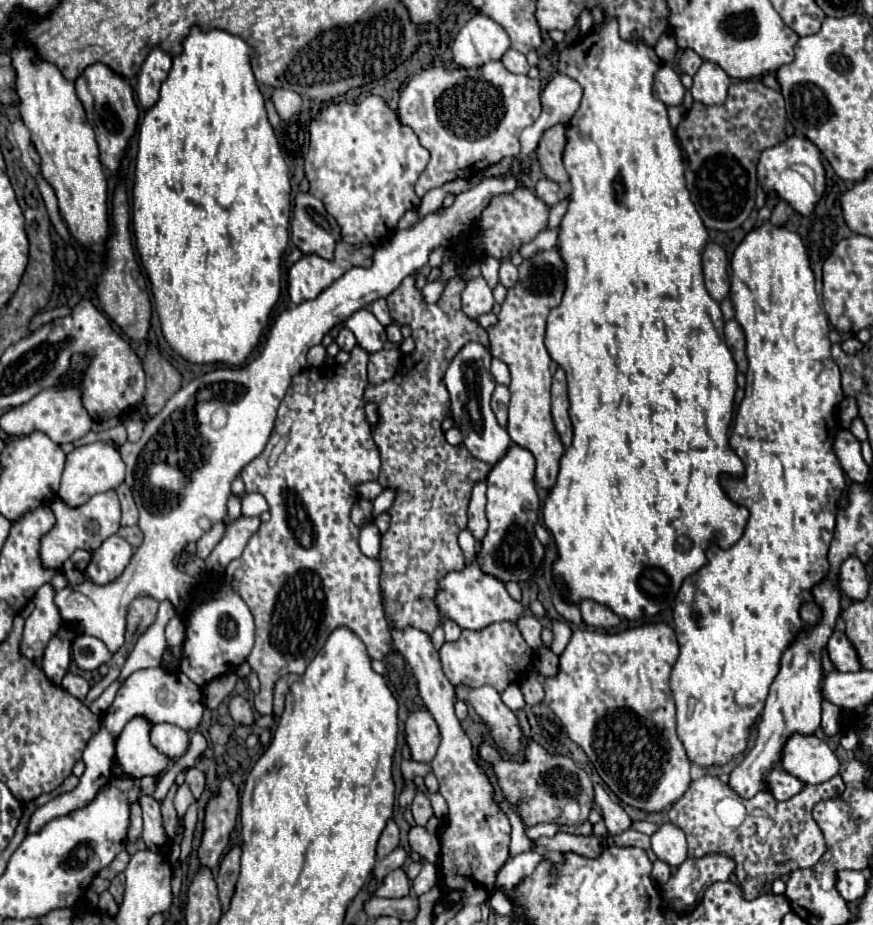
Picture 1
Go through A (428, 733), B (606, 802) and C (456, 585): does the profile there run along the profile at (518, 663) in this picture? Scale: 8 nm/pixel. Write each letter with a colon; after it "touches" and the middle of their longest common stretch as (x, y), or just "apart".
A: apart
B: apart
C: touches (488, 625)

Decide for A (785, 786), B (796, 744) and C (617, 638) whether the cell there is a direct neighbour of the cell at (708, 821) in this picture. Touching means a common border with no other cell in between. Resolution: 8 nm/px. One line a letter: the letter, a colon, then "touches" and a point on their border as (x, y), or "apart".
A: touches (783, 800)
B: touches (822, 782)
C: touches (681, 794)

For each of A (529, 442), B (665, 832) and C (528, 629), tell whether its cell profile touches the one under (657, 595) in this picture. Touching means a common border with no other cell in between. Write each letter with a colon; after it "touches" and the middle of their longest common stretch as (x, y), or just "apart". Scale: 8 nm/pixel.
A: touches (554, 307)
B: apart
C: apart

